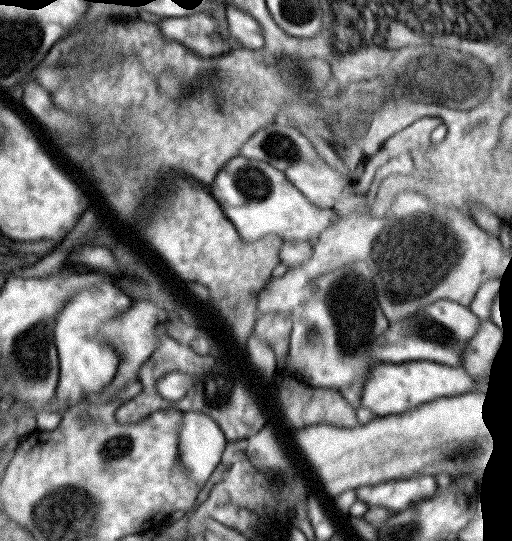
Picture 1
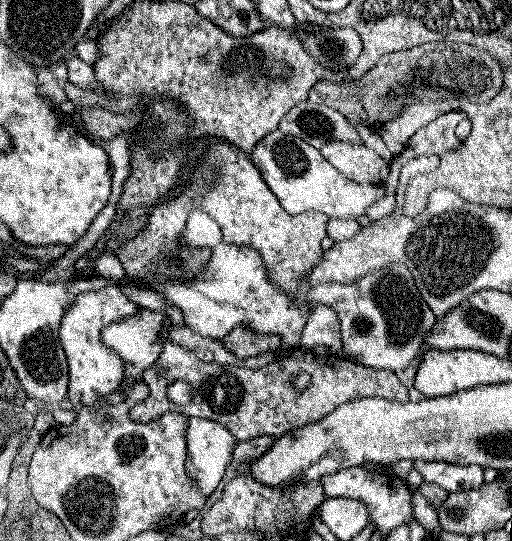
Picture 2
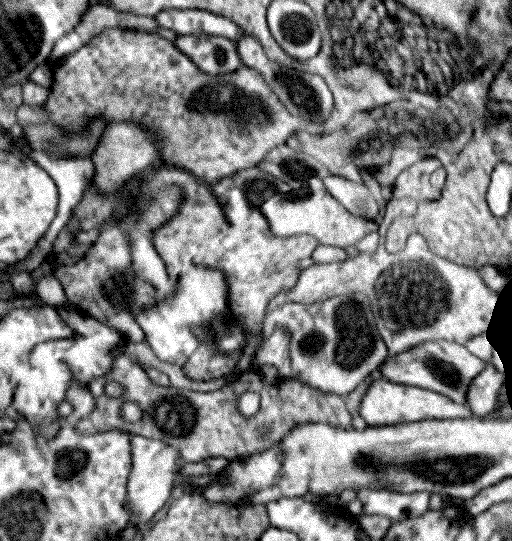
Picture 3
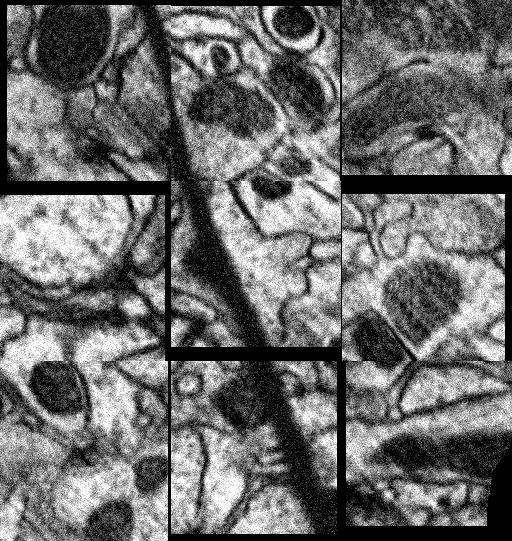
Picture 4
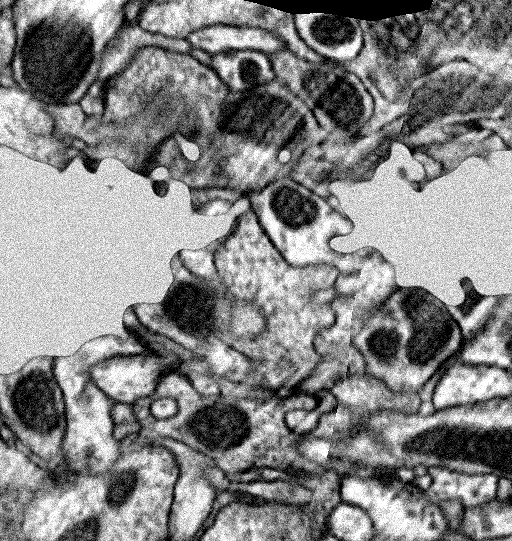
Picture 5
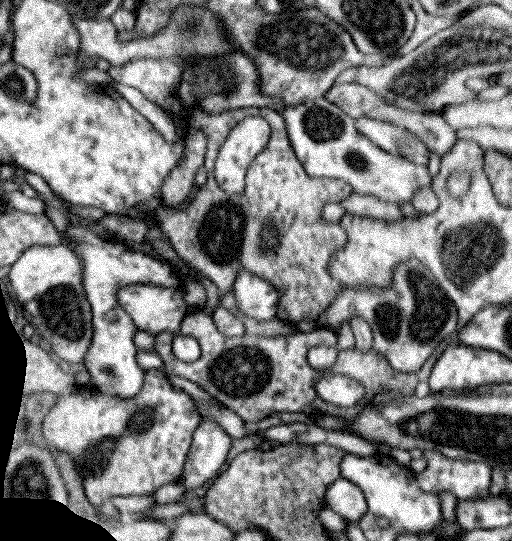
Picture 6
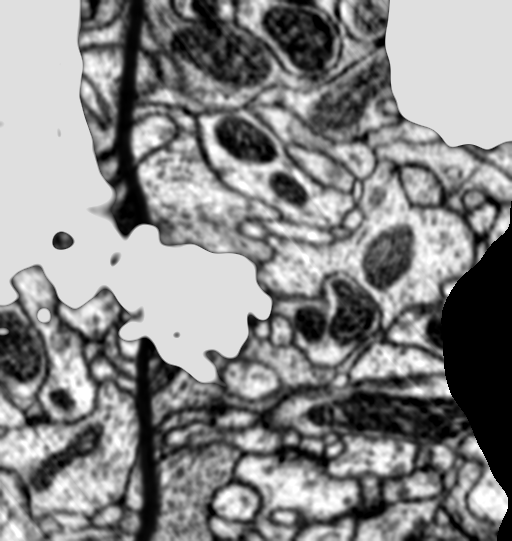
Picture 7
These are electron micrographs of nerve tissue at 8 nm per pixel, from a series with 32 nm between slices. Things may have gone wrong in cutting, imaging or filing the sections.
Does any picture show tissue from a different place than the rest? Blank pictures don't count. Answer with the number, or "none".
none

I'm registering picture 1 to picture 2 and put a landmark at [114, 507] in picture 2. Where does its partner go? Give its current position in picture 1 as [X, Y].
[90, 516]

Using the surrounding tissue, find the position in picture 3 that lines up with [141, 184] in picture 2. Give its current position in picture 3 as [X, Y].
[88, 211]

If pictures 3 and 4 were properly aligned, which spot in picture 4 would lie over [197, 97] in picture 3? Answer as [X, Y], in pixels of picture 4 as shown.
[200, 102]

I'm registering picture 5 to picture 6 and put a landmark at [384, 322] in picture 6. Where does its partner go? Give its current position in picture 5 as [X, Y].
[380, 350]

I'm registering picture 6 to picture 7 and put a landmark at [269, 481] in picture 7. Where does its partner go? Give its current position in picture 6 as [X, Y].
[370, 483]

